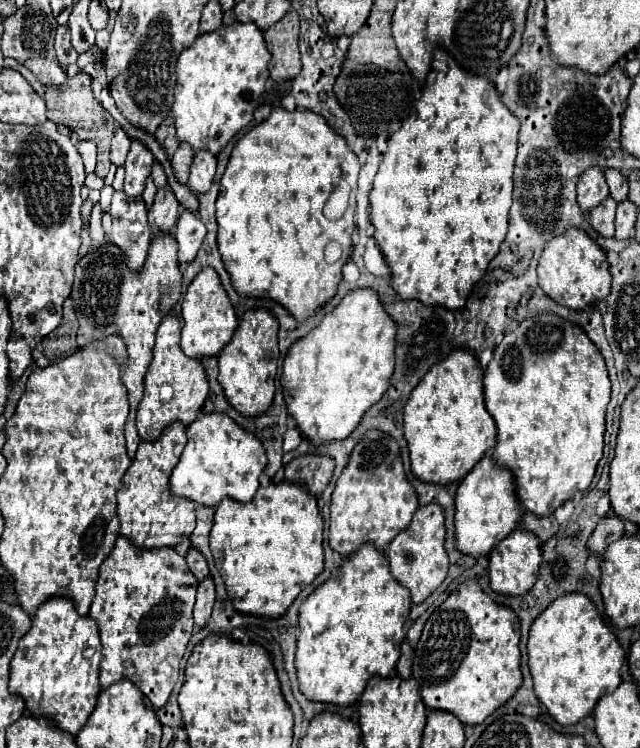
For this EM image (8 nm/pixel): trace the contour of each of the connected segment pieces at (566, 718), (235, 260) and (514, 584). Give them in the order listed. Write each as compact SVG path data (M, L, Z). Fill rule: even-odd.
M584 594L556 598L530 628L528 668L534 680L534 694L562 726L576 724L592 714L600 696L620 686L622 664L622 646Z
M274 108L268 120L246 132L234 146L226 172L220 182L220 194L216 198L216 220L218 220L218 250L226 272L230 274L232 286L240 296L270 298L284 306L290 316L298 322L306 322L316 310L328 302L342 280L342 266L352 252L352 232L354 212L356 212L356 180L360 172L360 162L356 154L348 148L346 140L340 138L322 116L310 110L288 112L284 108ZM346 180L352 186L350 206L338 222L330 222L322 214L322 206L332 194L332 190ZM328 242L340 242L344 248L342 260L336 264L324 262L324 246Z
M516 528L514 532L510 532L488 556L490 566L488 566L488 574L490 574L490 588L496 594L506 594L506 596L524 596L534 582L538 580L538 570L540 570L540 562L542 562L542 552L540 552L540 542L534 534Z

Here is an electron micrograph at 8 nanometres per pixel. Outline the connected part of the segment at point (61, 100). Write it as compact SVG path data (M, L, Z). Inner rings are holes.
M80 72L74 78L68 78L66 84L62 84L62 86L48 86L44 100L46 100L46 106L48 106L48 120L52 120L56 124L64 124L72 132L76 132L80 140L90 140L98 146L96 176L106 178L106 174L110 170L108 154L110 154L110 140L114 136L114 118L108 116L102 110L102 106L96 102L90 84L92 84L92 78L84 72Z

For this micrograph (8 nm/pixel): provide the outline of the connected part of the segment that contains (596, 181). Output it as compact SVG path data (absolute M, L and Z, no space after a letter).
M600 168L586 170L578 182L578 206L584 212L590 212L606 198L608 198L608 184L604 172Z

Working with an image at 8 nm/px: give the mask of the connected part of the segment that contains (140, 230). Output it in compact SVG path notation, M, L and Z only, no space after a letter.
M122 190L114 192L110 216L112 216L110 240L114 242L114 246L122 250L124 262L130 268L130 272L142 270L148 246L152 242L144 202L132 200Z

